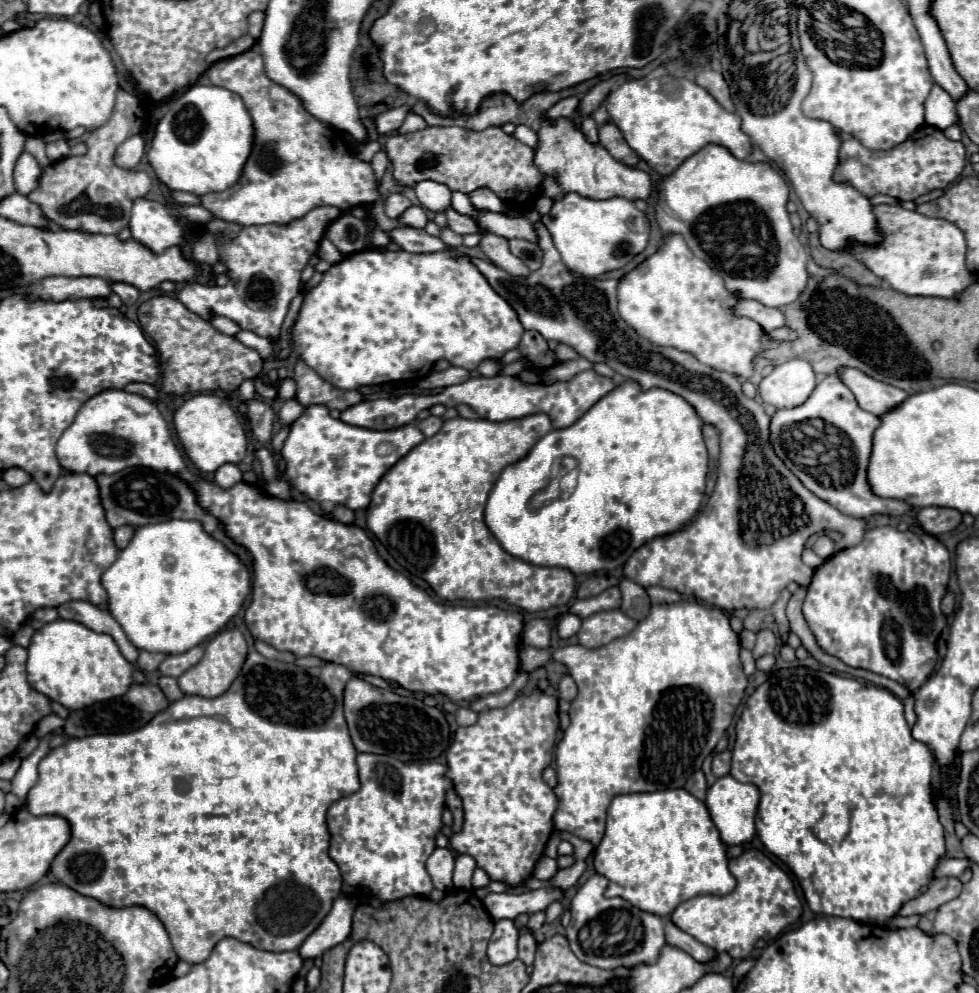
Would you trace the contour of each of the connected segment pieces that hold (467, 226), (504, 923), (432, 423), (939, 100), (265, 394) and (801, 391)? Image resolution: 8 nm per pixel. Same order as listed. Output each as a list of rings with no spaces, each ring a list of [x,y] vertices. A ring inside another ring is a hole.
[[[452,206],[444,210],[446,218],[448,218],[448,228],[452,228],[456,234],[474,234],[480,230],[480,226],[470,218],[470,216],[464,216],[464,214],[458,214]]]
[[[508,918],[496,920],[494,934],[488,944],[488,960],[494,966],[512,962],[518,956],[516,942],[518,942],[518,928],[514,926],[514,920],[508,920]]]
[[[428,416],[426,420],[418,422],[416,426],[420,428],[420,432],[422,432],[426,438],[430,438],[430,436],[434,436],[434,434],[442,428],[442,418],[438,418],[438,416]]]
[[[938,84],[932,86],[930,96],[924,102],[926,108],[926,124],[934,126],[938,130],[944,130],[952,124],[958,122],[958,114],[956,114],[956,102],[952,100],[952,96],[942,90]]]
[[[256,378],[255,389],[264,400],[272,401],[277,397],[276,389],[273,386],[263,383],[260,378]]]
[[[788,360],[778,364],[758,386],[760,398],[776,410],[804,404],[814,388],[814,370],[806,360]]]

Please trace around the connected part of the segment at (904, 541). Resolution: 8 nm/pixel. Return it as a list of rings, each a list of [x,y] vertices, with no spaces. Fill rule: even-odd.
[[[894,526],[872,528],[854,548],[840,550],[830,556],[808,586],[804,600],[804,618],[814,632],[820,648],[844,664],[864,668],[900,682],[908,690],[920,688],[936,666],[936,640],[946,628],[946,618],[940,610],[940,600],[946,594],[950,578],[950,554],[946,546],[928,534],[900,532]]]

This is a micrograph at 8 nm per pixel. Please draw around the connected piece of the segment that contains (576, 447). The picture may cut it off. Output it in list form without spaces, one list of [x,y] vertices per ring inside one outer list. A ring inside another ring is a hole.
[[[626,380],[600,398],[572,426],[548,432],[536,442],[524,460],[504,468],[488,496],[484,512],[486,524],[502,548],[524,562],[536,566],[560,566],[574,574],[614,570],[644,542],[676,532],[698,512],[708,474],[708,452],[702,438],[702,426],[702,418],[682,396],[664,388],[644,392],[638,382]],[[564,456],[578,462],[576,490],[570,498],[558,498],[552,502],[535,499],[537,493],[550,484],[554,460]]]

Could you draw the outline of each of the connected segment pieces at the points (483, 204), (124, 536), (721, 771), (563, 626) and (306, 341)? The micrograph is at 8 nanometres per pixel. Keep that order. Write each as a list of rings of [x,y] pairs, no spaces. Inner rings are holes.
[[[476,188],[468,194],[468,198],[472,200],[472,204],[476,208],[482,208],[482,210],[490,210],[490,212],[504,212],[504,204],[502,200],[488,188]]]
[[[120,526],[120,528],[114,530],[114,540],[116,540],[116,546],[120,550],[124,550],[128,546],[132,536],[134,536],[134,528],[132,526]]]
[[[724,750],[724,752],[716,754],[714,760],[712,760],[712,774],[716,778],[728,774],[730,772],[730,760],[732,760],[732,752],[730,750]]]
[[[566,614],[566,616],[560,620],[560,624],[558,624],[558,634],[560,634],[560,638],[570,638],[570,636],[578,634],[580,624],[582,624],[582,620],[580,620],[576,614]]]
[[[444,248],[440,252],[430,252],[430,254],[410,254],[404,250],[362,250],[362,252],[354,252],[344,256],[342,262],[330,266],[330,270],[324,272],[322,282],[308,292],[298,318],[292,326],[292,344],[294,344],[294,352],[300,360],[304,360],[306,366],[310,366],[314,372],[318,372],[324,380],[328,380],[330,384],[334,384],[336,388],[342,390],[354,390],[358,386],[370,386],[370,384],[386,384],[386,382],[396,382],[396,380],[414,380],[414,378],[426,378],[434,366],[434,362],[438,362],[440,358],[448,360],[452,366],[460,366],[466,370],[476,370],[478,364],[482,360],[498,360],[502,358],[508,350],[516,348],[520,342],[520,336],[524,334],[524,328],[518,320],[516,310],[508,304],[506,298],[502,298],[484,278],[484,274],[472,264],[472,260],[466,254],[460,254],[452,248]]]

